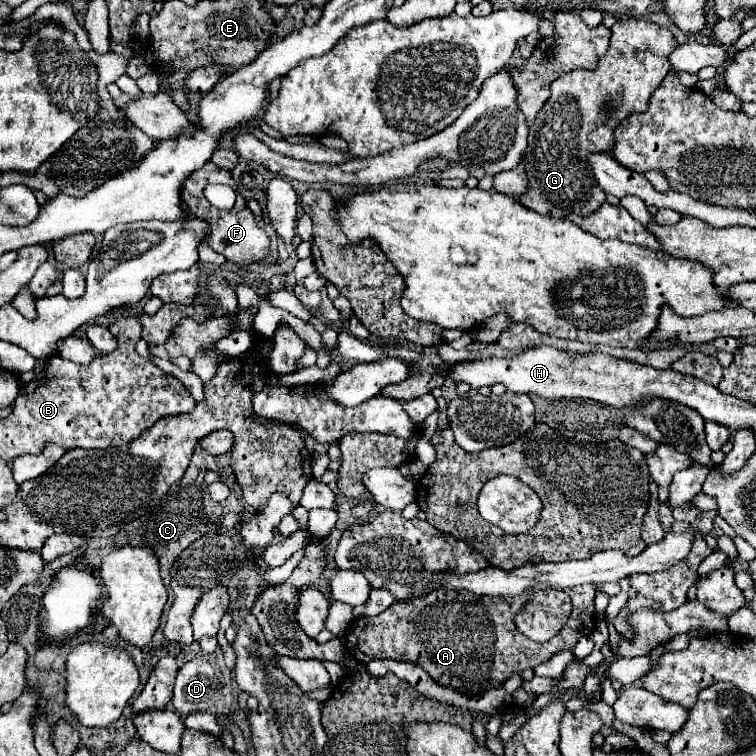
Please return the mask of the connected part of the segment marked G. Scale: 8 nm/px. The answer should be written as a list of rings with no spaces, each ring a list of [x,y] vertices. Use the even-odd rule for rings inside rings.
[[[622,19],[612,27],[610,47],[594,69],[574,69],[552,81],[550,99],[540,109],[528,135],[526,173],[530,189],[520,197],[524,207],[562,219],[570,209],[592,213],[592,209],[604,203],[604,191],[598,189],[586,157],[594,151],[610,151],[614,141],[612,131],[618,121],[630,113],[644,113],[648,109],[652,91],[670,71],[668,55],[676,47],[678,41],[666,27],[648,19]],[[604,105],[614,105],[616,113],[604,117]]]

